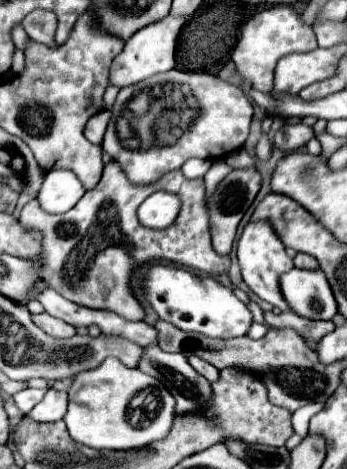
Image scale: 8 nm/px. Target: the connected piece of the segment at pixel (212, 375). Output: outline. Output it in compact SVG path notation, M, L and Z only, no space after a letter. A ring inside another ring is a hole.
M188 357L188 363L190 363L202 377L206 377L210 383L214 383L214 381L218 379L218 369L214 369L214 365L202 361L200 357Z

